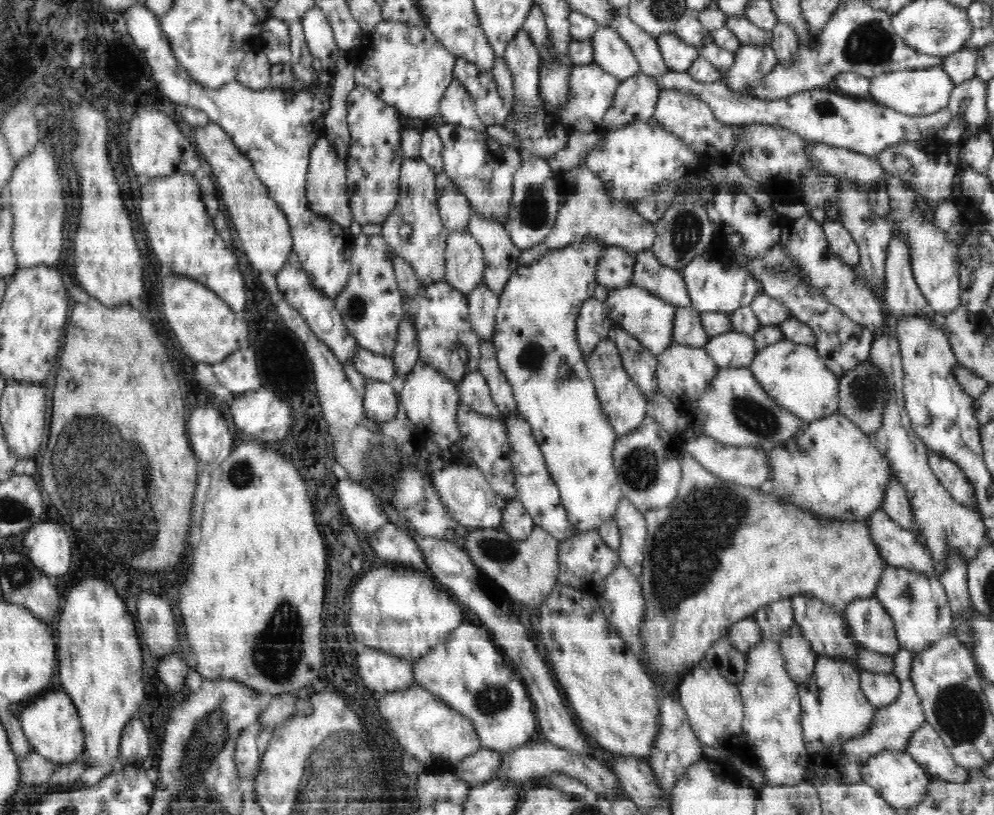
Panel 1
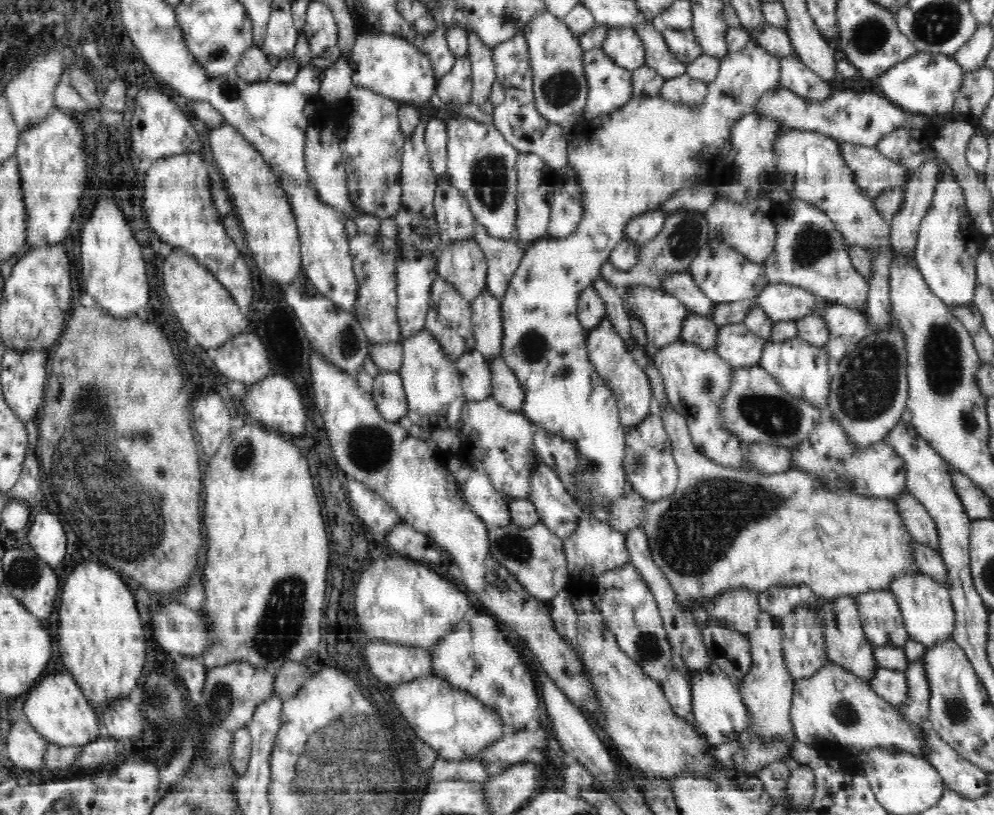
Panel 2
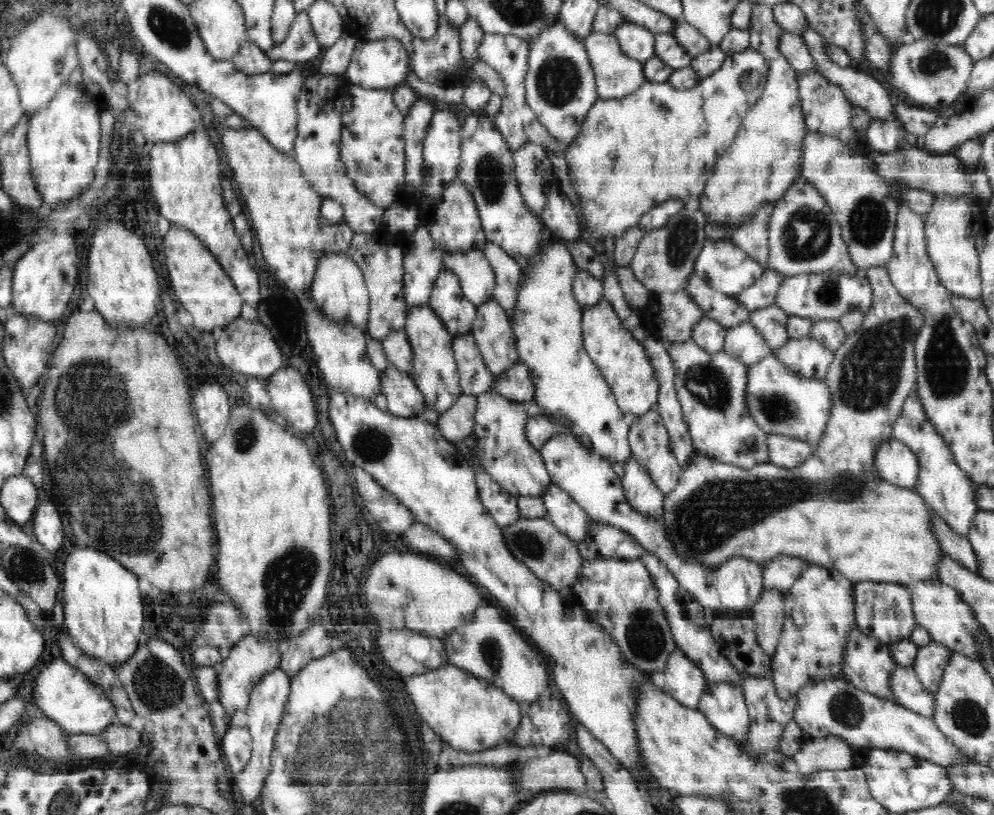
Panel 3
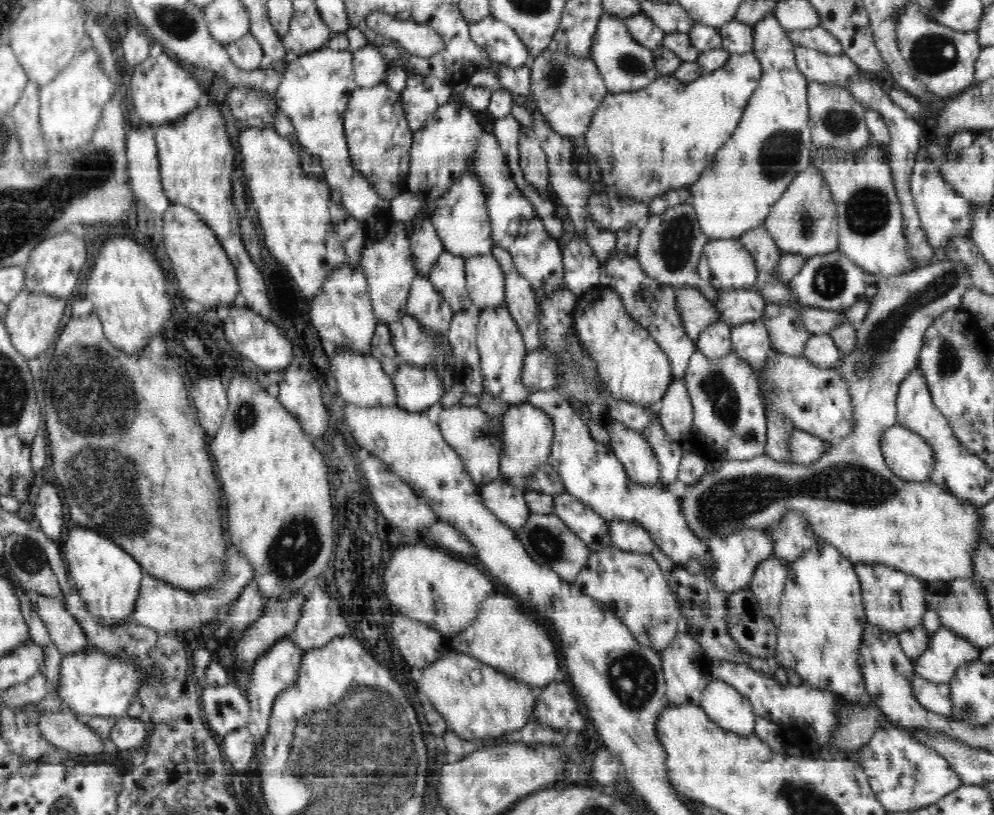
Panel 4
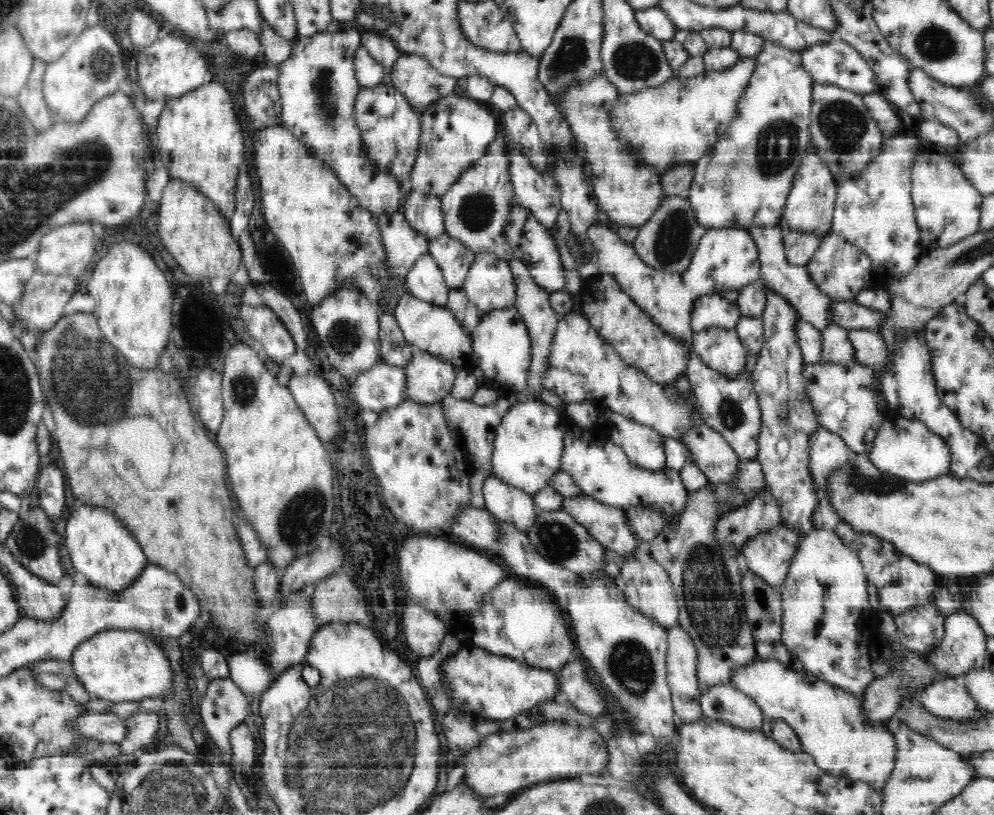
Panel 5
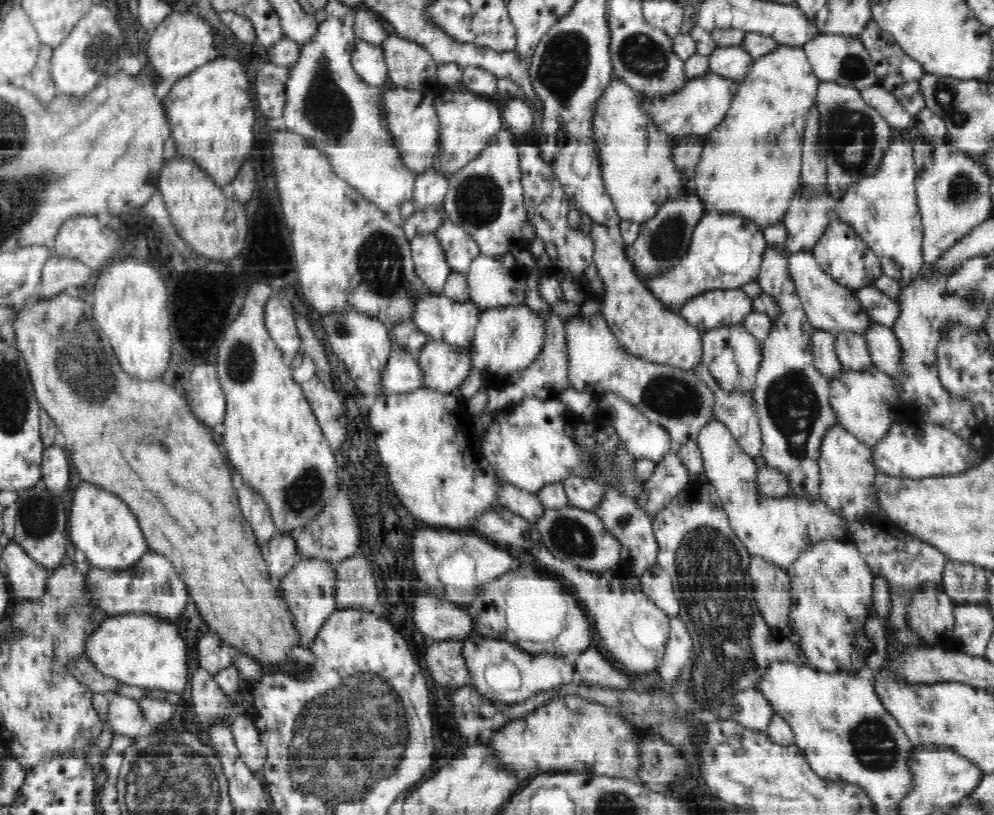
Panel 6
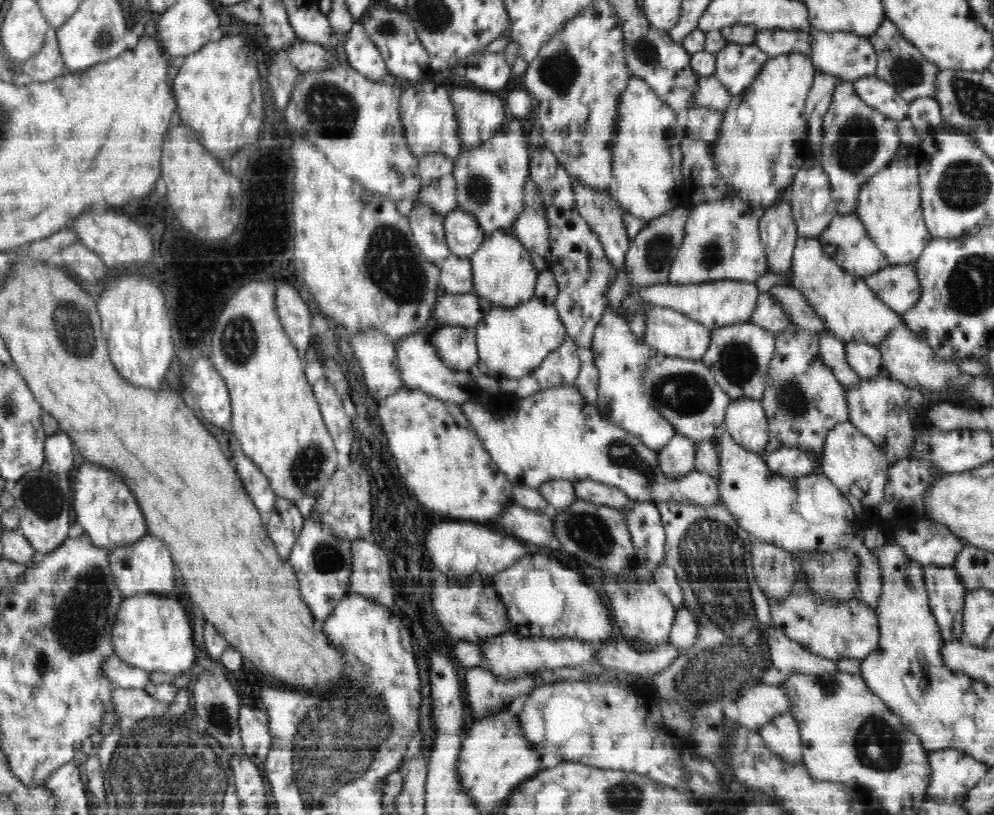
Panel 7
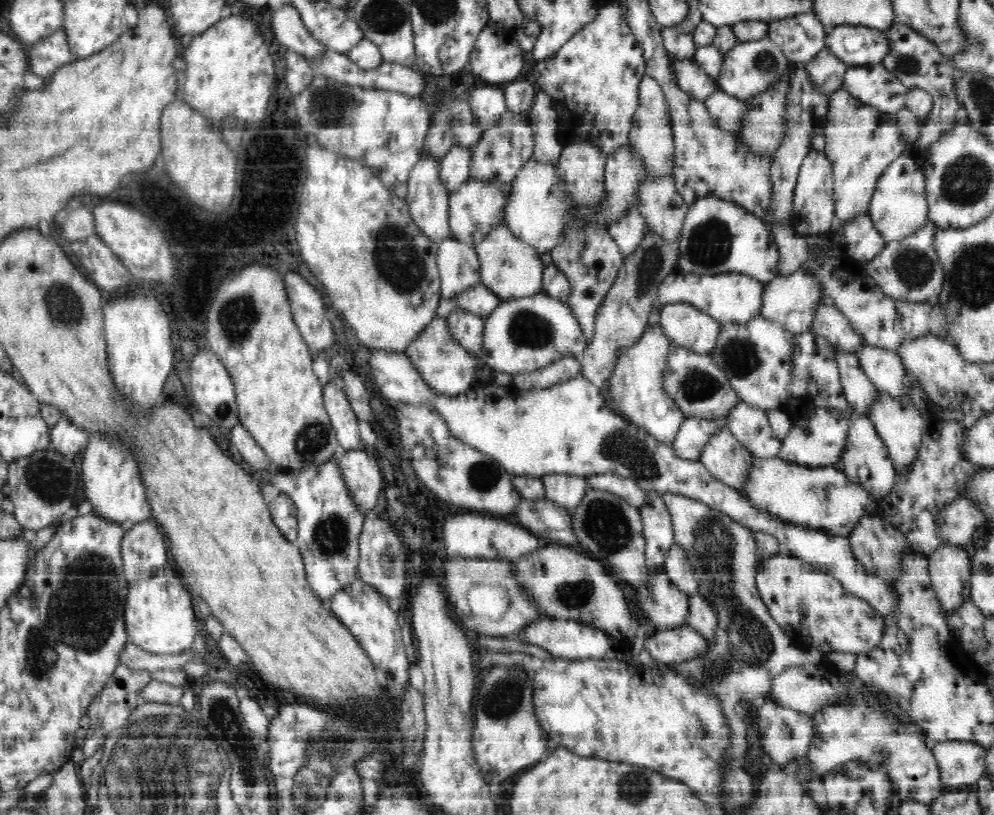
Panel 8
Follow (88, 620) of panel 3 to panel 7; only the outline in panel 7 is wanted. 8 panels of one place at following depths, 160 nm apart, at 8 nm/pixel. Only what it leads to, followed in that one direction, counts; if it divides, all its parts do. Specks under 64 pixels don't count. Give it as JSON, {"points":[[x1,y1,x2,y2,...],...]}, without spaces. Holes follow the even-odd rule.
{"points":[[84,462,74,480,74,512,93,546,110,552,132,546,146,536,144,514,128,485,110,469]]}

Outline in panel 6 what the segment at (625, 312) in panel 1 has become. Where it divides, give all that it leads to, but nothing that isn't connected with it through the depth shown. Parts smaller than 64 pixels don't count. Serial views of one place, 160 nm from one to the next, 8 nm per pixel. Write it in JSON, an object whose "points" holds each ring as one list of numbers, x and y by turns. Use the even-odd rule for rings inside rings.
{"points":[[714,289,692,298,678,313,703,332,742,324,752,307,752,299,742,289]]}

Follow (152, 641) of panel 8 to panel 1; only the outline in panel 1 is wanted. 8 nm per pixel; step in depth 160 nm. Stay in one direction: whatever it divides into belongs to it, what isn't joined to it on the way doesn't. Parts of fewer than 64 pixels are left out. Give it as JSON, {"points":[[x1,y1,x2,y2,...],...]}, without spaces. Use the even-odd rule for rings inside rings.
{"points":[[64,689,48,691,27,706,19,716,21,727,28,737,33,751,54,762,55,766,74,764,84,752,84,729,81,728,80,713]]}

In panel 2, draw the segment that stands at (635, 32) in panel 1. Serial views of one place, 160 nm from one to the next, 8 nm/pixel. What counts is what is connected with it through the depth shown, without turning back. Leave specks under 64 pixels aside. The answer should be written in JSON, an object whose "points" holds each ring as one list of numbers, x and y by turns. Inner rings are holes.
{"points":[[644,23,634,27,635,32,642,38,645,47,645,66,658,71,663,78,678,78,686,73,687,66,676,59,668,49,668,44,662,32,652,23]]}

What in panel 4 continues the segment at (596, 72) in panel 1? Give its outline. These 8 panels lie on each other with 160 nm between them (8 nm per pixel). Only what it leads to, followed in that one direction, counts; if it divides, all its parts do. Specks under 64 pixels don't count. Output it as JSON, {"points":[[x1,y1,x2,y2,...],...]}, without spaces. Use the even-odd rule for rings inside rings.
{"points":[[612,14,607,17,603,15,593,40,591,60,596,64,606,89,611,94,632,93,644,89,661,76,656,68,653,51,634,42,626,24,626,19,613,18]]}

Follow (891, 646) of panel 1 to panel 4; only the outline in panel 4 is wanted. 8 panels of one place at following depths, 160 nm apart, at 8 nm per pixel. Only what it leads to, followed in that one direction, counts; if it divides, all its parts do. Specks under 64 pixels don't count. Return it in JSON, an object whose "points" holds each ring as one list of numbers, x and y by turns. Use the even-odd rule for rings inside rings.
{"points":[[856,565,855,570,860,581,867,624,874,625,885,633,900,635,904,632,908,633,910,629,923,622,927,611,924,602,925,582,912,574,889,569,888,566]]}

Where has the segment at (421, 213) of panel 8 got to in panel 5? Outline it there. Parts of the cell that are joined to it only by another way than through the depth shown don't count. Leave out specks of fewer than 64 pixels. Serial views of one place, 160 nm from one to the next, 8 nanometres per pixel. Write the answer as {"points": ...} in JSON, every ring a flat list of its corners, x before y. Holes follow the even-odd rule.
{"points":[[430,253,423,254,408,269,406,278,406,292,428,302,431,306,446,308,448,285,444,282,444,273,436,264,436,259]]}

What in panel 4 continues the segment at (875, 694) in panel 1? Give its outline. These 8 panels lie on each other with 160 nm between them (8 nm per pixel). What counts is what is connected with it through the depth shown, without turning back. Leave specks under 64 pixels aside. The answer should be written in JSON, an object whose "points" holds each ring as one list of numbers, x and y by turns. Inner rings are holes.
{"points":[[914,672,909,684,912,685,916,701,928,712,947,718,952,714,952,697,949,696,948,683,933,683]]}

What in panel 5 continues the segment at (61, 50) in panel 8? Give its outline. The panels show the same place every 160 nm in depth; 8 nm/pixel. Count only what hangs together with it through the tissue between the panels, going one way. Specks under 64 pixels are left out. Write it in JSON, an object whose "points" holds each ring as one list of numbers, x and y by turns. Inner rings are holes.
{"points":[[34,61,28,83,16,96,21,112,28,117,36,133,42,133,52,122,52,111,44,100,43,80,47,64,44,61]]}

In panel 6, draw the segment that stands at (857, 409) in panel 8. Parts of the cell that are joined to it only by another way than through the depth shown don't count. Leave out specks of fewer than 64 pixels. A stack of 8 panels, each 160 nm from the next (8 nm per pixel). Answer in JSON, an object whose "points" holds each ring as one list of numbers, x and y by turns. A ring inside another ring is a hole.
{"points":[[814,330,812,355,814,355,814,366,825,377,832,378,843,370,836,354,836,347,834,347,834,334,831,332]]}

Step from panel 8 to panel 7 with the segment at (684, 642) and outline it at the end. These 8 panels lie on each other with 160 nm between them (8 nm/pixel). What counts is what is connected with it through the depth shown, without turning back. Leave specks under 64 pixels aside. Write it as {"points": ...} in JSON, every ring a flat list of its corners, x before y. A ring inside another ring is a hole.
{"points":[[614,636,608,641,593,644,596,649,597,666,601,663,608,668,616,668,632,677,652,676,664,670,681,655,680,649,669,644,660,644,655,649,640,650,632,648,628,642]]}

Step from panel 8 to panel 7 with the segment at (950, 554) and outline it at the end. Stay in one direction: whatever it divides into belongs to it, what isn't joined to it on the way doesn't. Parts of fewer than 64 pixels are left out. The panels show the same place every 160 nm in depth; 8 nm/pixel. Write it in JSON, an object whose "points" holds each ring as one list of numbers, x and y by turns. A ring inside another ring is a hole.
{"points":[[928,566,924,569,924,585,928,591,931,613,938,621,942,639,945,642,962,640,964,598,967,590,958,579,956,570,953,566,943,569]]}

